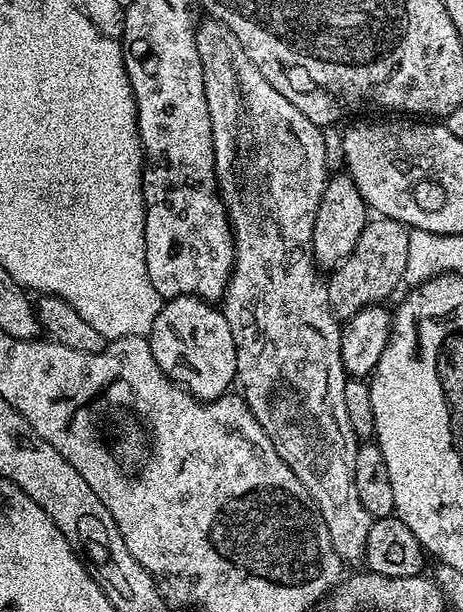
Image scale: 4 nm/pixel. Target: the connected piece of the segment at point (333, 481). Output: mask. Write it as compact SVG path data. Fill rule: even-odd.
M207 17L207 20L200 22L195 29L195 40L197 41L197 53L203 70L205 81L205 101L209 105L209 117L213 129L213 153L215 154L215 180L219 182L219 195L223 204L227 206L227 218L235 232L235 270L231 272L231 280L227 283L227 293L221 300L223 316L229 321L229 329L233 333L233 341L237 349L237 383L241 388L241 394L251 406L251 412L257 417L263 432L273 441L273 449L277 449L277 457L297 473L297 481L305 485L305 489L311 495L319 516L327 530L327 540L331 547L345 561L351 559L362 560L365 556L365 541L369 537L369 529L372 525L372 518L365 513L365 505L361 505L357 498L357 485L353 483L353 469L357 465L357 453L359 452L360 440L356 439L353 433L353 425L349 425L349 413L345 409L345 385L348 381L347 371L343 368L341 361L341 333L343 328L340 320L335 318L329 305L329 293L324 276L315 275L317 264L311 253L311 238L313 237L313 225L317 217L319 202L323 196L323 190L329 178L329 162L325 153L325 141L320 127L313 125L301 109L297 109L290 101L285 101L265 77L249 61L245 49L233 37L230 29L219 22L218 18Z

